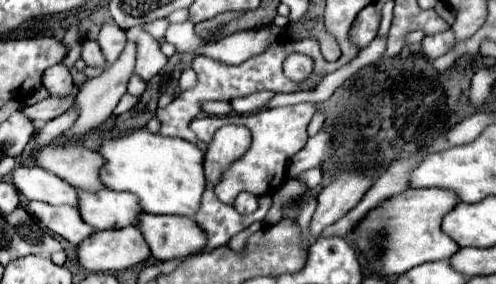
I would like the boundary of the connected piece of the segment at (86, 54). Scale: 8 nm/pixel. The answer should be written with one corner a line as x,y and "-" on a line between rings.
83,41
83,53
81,59
89,65
89,67
107,67
107,61
97,45
97,41

